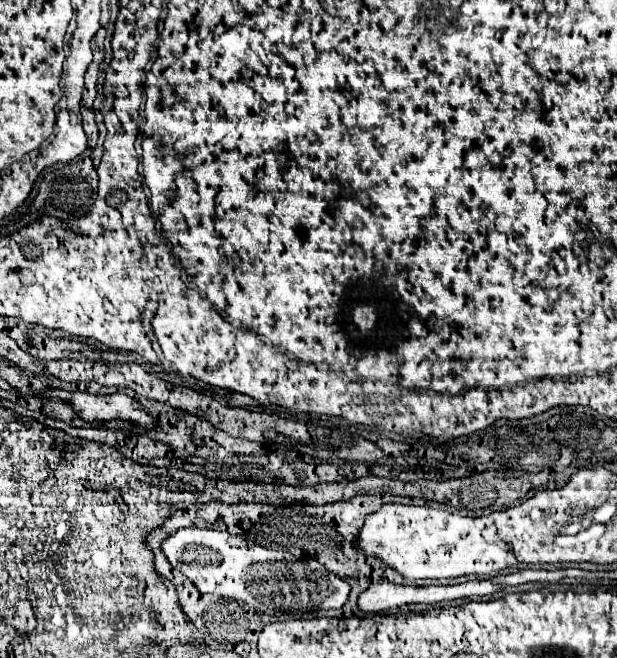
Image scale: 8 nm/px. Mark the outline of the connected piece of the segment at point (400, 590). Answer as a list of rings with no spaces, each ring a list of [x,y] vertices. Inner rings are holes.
[[[401,577],[401,585],[393,585],[393,583],[377,583],[371,585],[367,591],[363,591],[359,595],[359,611],[363,613],[379,613],[379,611],[387,611],[391,607],[399,607],[407,604],[433,604],[439,601],[453,601],[466,597],[473,597],[473,595],[491,595],[495,591],[499,591],[499,583],[493,579],[489,581],[465,581],[459,582],[459,577],[455,578],[441,578],[441,579],[423,579],[423,580],[407,580]],[[459,584],[459,585],[454,585]],[[437,585],[449,585],[449,587],[437,587]],[[414,586],[428,586],[431,587],[413,587]]]

